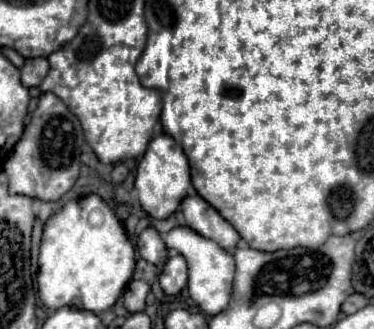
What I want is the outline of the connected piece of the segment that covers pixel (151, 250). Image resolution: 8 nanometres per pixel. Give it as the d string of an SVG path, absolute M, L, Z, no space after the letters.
M149 226L145 228L139 238L137 238L137 250L139 250L139 256L151 264L161 264L167 260L167 248L159 236L159 232Z

